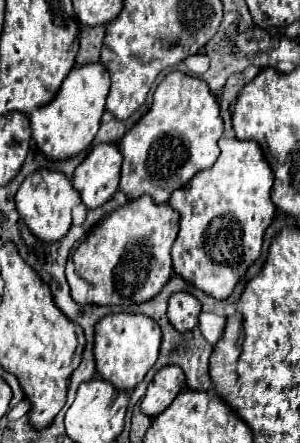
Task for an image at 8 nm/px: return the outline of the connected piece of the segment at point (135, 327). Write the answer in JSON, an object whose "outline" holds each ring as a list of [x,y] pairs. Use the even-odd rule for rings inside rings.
{"outline":[[[108,314],[96,324],[94,360],[96,370],[116,390],[132,390],[142,382],[146,372],[154,366],[160,348],[160,326],[144,314]]]}

